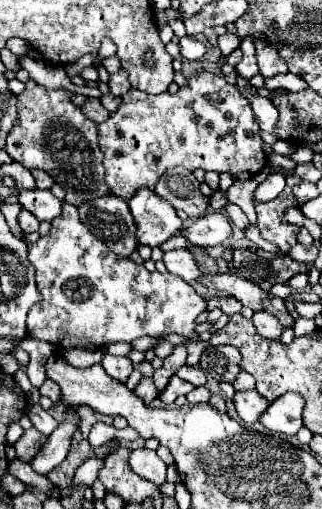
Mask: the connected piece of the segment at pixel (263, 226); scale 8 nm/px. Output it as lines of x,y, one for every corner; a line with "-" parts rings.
296,174
288,176
286,188
278,198
274,198
270,202
264,202
264,204
256,204
258,230
260,230
262,238
276,244
280,248
280,252
284,252
284,254
288,254
288,250
298,244
298,240
296,240
298,228
290,226
290,224
284,224
282,214
284,214
286,208
294,206
296,200
292,196
292,186
296,186
300,182
302,182
300,176
296,176

